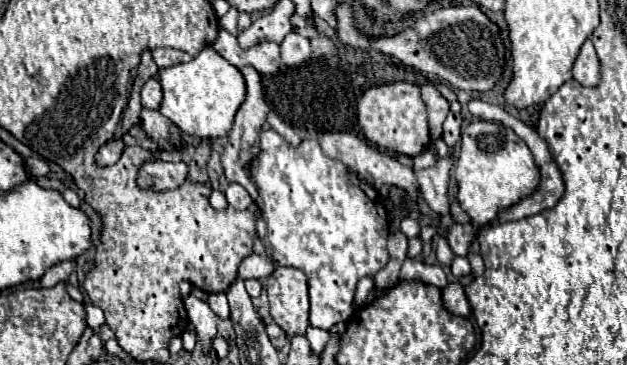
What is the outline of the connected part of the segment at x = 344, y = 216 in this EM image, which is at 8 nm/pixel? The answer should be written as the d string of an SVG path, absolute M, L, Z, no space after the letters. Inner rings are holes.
M269 128L261 132L259 154L247 164L247 172L257 186L257 236L261 238L267 256L279 266L299 268L309 278L313 328L329 330L339 320L349 320L355 300L357 282L363 276L375 276L389 262L387 254L387 212L381 198L369 198L361 188L361 180L351 174L339 160L323 154L315 138L303 138L299 146L291 146L279 132Z

